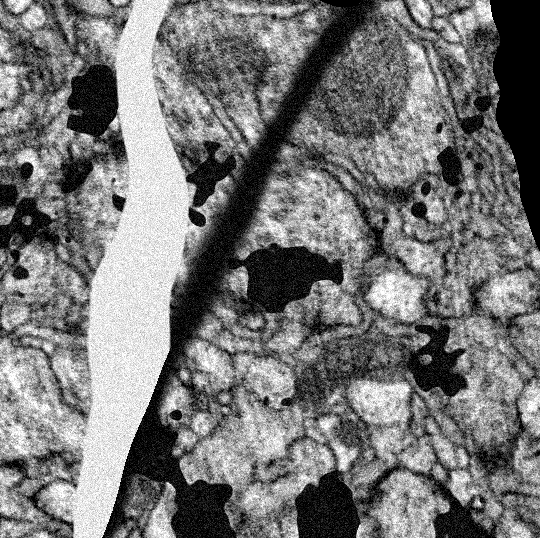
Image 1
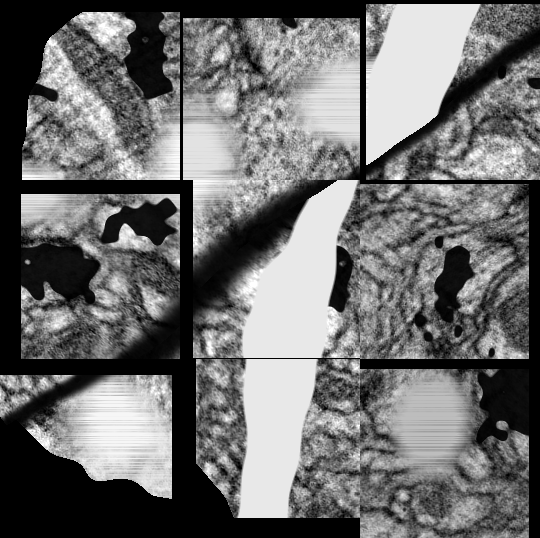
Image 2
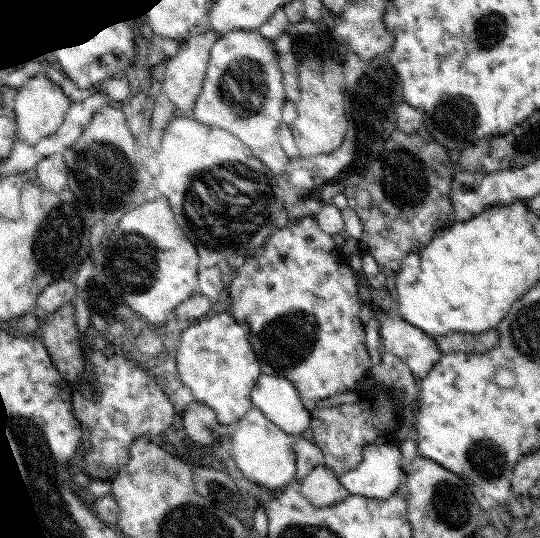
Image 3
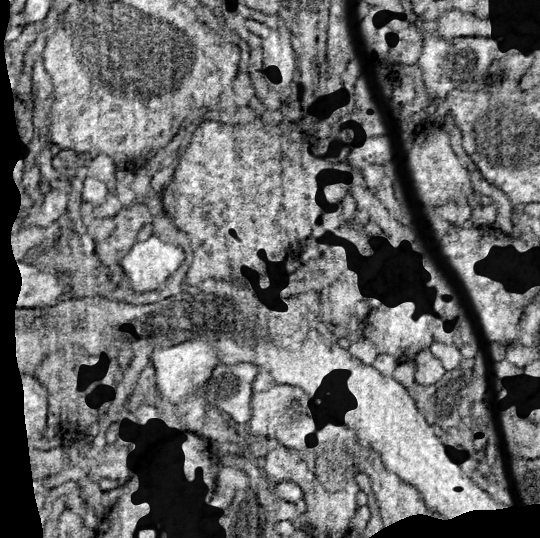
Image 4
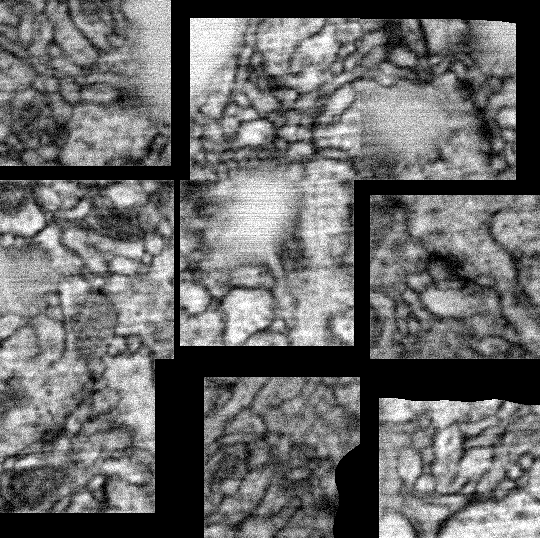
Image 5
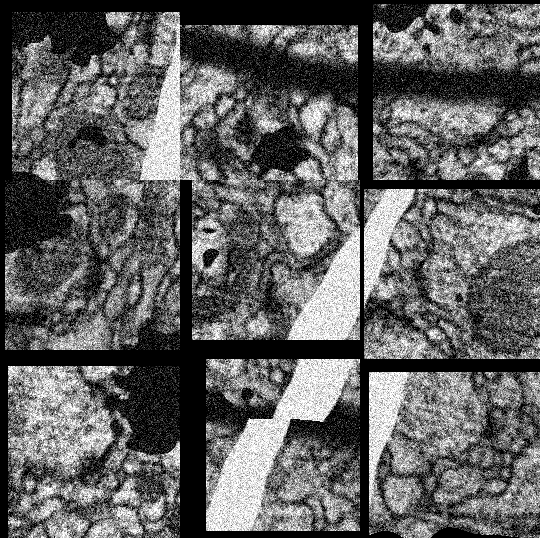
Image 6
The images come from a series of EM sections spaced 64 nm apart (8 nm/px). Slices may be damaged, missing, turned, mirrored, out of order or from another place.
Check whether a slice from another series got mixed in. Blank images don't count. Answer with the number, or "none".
3

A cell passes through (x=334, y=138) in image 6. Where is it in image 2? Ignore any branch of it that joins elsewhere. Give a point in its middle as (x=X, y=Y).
(x=349, y=338)

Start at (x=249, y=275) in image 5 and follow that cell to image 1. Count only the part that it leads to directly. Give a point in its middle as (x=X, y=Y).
(x=418, y=257)

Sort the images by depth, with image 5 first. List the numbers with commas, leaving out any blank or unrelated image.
5, 2, 4, 1, 6

